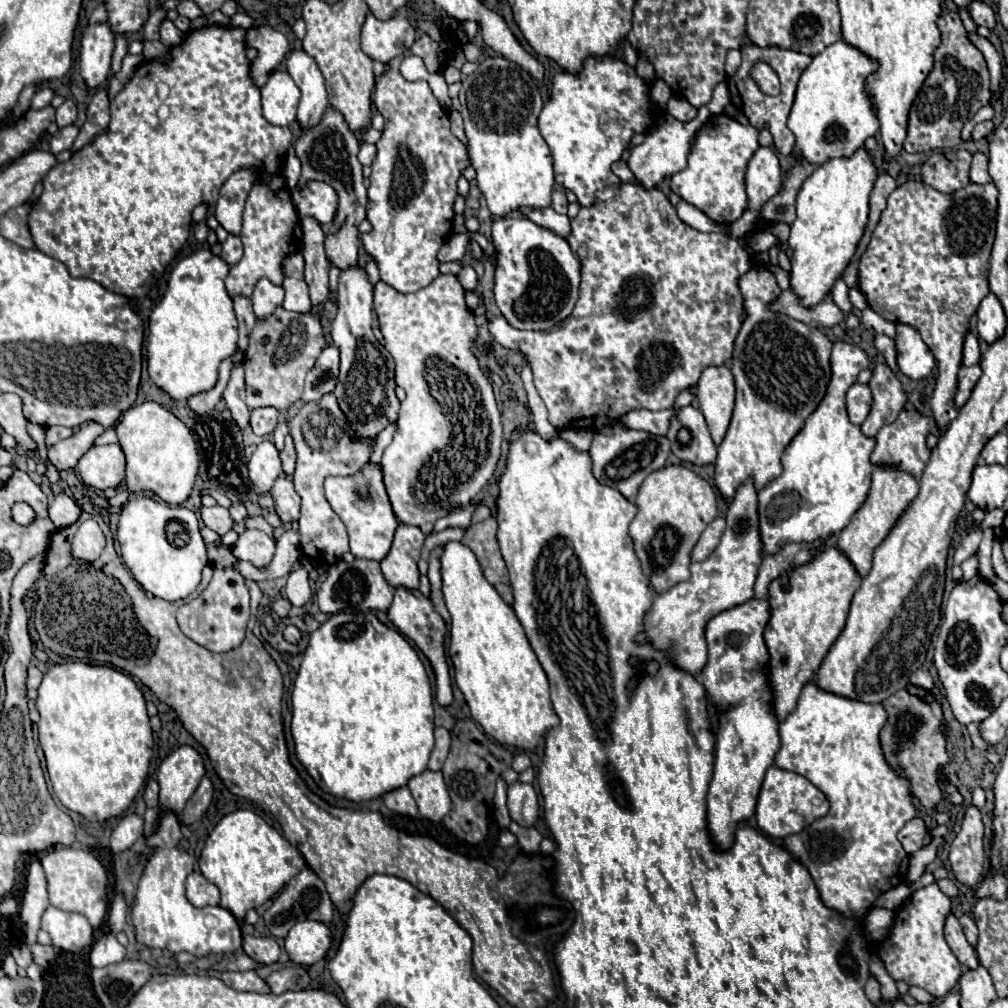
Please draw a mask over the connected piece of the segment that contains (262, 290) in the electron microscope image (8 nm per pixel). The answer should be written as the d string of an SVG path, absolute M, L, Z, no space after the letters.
M262 278L252 294L252 304L254 304L254 314L258 318L262 316L270 316L270 312L274 312L274 308L278 304L282 304L282 296L284 296L284 288L278 284L272 284L268 278Z

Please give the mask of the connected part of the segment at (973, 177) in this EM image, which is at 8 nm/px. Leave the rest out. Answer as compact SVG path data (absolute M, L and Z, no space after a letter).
M976 152L972 158L972 168L970 168L970 182L972 184L988 184L990 174L988 174L988 156L982 152Z

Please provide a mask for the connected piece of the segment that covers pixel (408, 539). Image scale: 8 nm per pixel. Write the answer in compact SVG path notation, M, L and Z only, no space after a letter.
M400 524L394 534L394 542L390 552L380 560L382 574L390 586L418 588L418 558L424 544L426 534L408 524Z

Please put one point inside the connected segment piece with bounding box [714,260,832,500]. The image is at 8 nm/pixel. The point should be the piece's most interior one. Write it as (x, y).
(782, 367)

